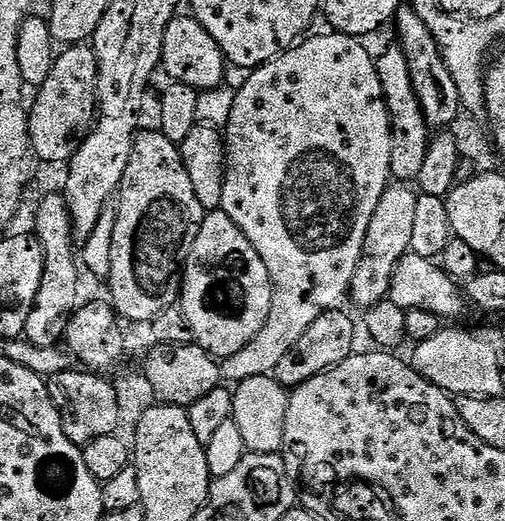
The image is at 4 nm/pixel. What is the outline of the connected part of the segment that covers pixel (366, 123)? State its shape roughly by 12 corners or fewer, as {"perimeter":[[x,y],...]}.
{"perimeter":[[304,39],[238,85],[221,211],[269,270],[222,357],[277,362],[351,291],[392,179],[375,56]]}

